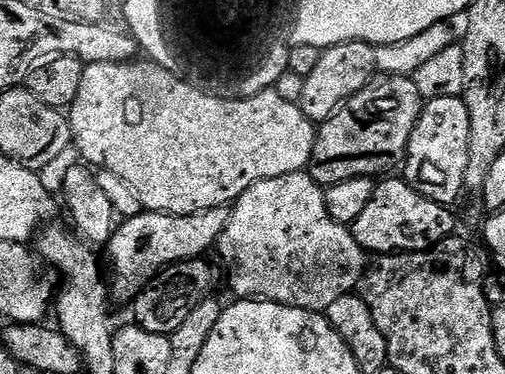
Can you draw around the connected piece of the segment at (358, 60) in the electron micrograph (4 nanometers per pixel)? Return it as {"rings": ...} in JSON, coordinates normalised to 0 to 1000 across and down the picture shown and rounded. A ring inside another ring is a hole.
{"rings":[[[677,112],[640,134],[620,193],[604,209],[604,238],[596,243],[592,286],[616,326],[638,332],[663,307],[715,235],[723,235],[745,206],[743,126],[733,112]]]}

